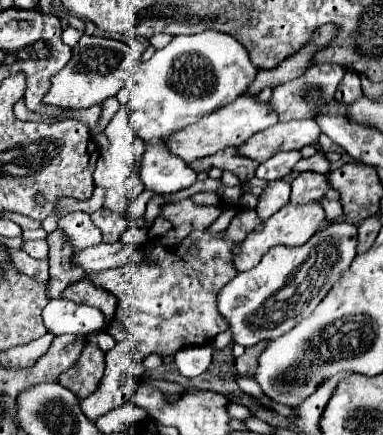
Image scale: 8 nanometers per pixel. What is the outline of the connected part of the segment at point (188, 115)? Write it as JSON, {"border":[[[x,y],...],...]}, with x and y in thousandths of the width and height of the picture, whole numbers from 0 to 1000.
{"border":[[[559,69],[501,83],[454,83],[439,106],[407,115],[386,143],[366,147],[366,184],[350,193],[329,248],[339,290],[381,336],[371,363],[371,418],[381,432],[402,446],[454,446],[512,418],[512,395],[486,372],[465,368],[465,359],[433,349],[428,317],[616,230],[642,211],[668,170],[674,161],[658,152],[642,110],[601,78]]]}

